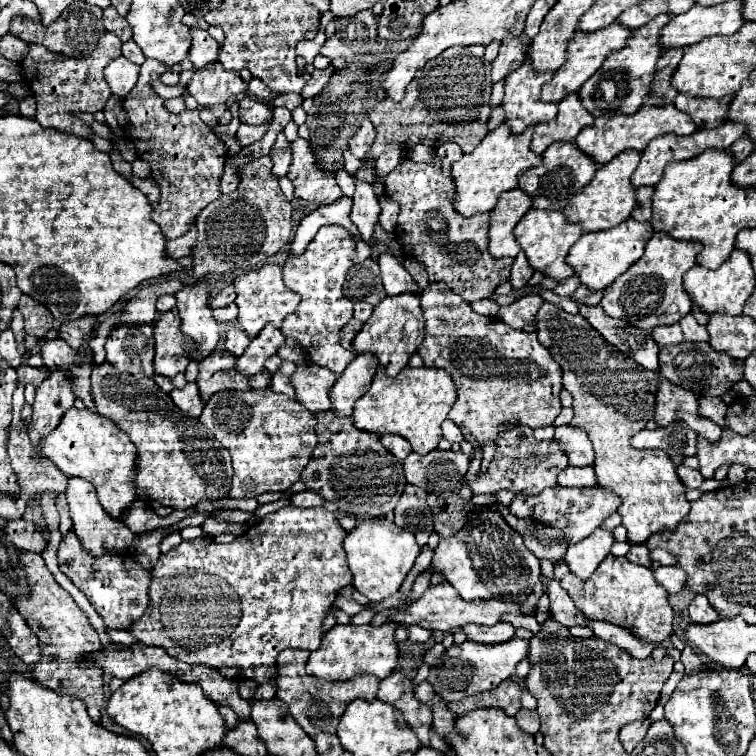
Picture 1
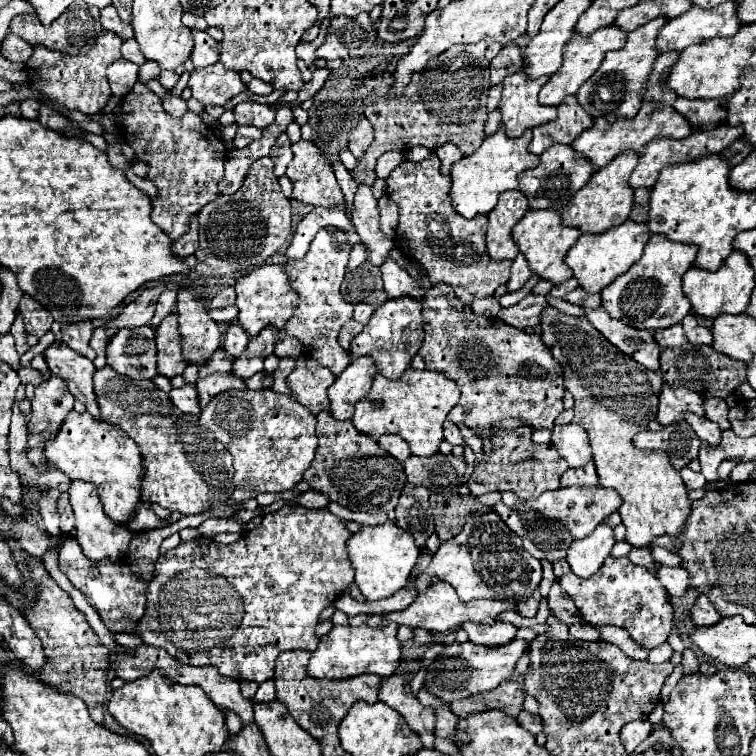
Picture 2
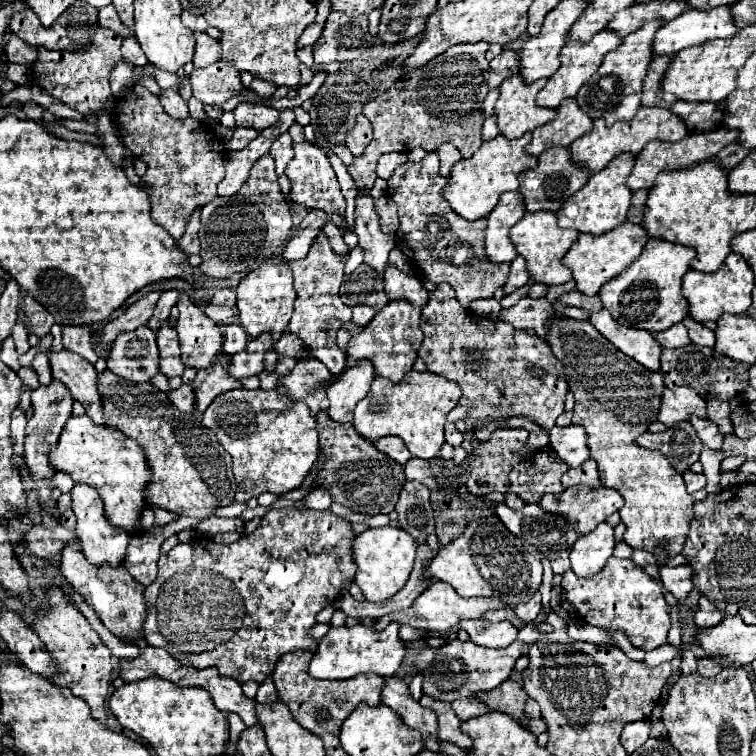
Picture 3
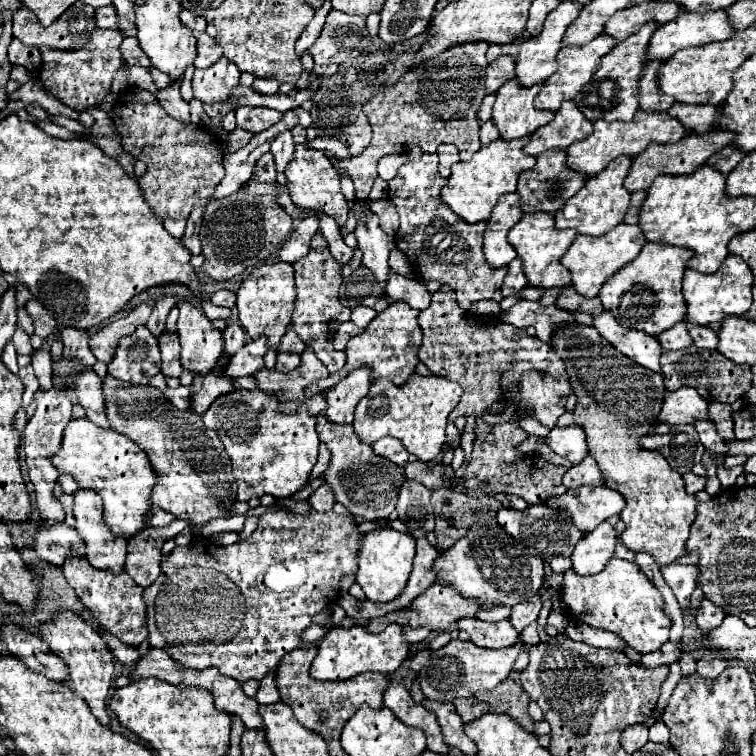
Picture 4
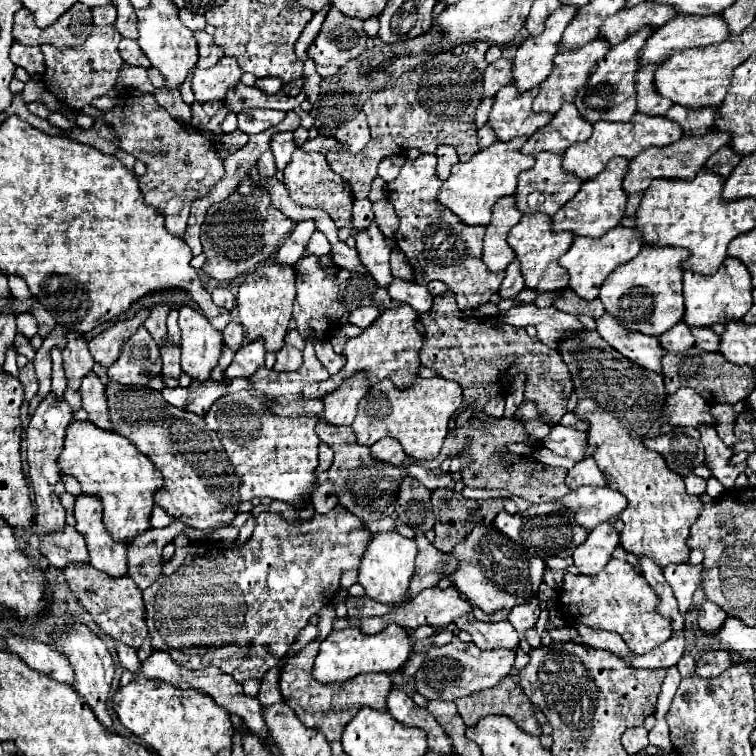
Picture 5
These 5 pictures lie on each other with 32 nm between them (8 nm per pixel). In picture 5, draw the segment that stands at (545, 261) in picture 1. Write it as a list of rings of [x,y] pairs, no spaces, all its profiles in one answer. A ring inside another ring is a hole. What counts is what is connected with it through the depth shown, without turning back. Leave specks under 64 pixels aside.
[[[524,214],[522,220],[508,232],[508,244],[514,250],[520,270],[524,276],[524,284],[536,292],[556,292],[568,288],[568,272],[558,264],[558,258],[570,248],[574,236],[568,232],[552,232],[552,218],[546,214]]]

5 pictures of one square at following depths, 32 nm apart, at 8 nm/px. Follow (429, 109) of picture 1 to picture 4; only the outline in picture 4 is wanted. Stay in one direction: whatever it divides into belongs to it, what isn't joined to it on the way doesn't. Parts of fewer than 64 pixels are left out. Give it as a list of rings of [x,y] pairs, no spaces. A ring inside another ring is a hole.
[[[486,42],[458,44],[450,50],[426,60],[406,72],[398,84],[410,84],[412,100],[402,94],[380,94],[372,96],[362,112],[368,116],[372,126],[372,142],[360,156],[350,156],[348,160],[340,160],[334,168],[344,172],[354,182],[356,198],[368,198],[376,174],[376,164],[386,154],[404,154],[414,146],[420,146],[422,152],[436,152],[440,144],[454,144],[460,152],[460,160],[466,162],[480,148],[478,140],[478,116],[476,110],[486,96],[484,90],[484,72],[486,72]]]

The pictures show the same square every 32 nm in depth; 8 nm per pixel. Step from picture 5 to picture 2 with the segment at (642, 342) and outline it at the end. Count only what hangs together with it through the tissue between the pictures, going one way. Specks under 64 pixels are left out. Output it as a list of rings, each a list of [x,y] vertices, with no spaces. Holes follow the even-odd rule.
[[[586,308],[586,318],[620,352],[628,354],[630,358],[634,358],[638,364],[642,364],[648,370],[660,368],[660,362],[658,362],[660,346],[656,344],[652,332],[644,332],[644,330],[626,326],[624,322],[610,318],[608,312],[604,312],[602,308],[598,308],[598,310]]]

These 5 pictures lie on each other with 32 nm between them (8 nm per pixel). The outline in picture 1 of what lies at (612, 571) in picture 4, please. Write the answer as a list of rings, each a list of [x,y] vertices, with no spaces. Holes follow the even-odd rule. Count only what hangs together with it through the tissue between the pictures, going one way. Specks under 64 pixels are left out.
[[[606,556],[588,580],[580,580],[570,572],[560,580],[560,586],[590,620],[604,620],[628,628],[636,638],[650,644],[658,644],[672,634],[672,606],[668,604],[668,592],[656,582],[650,568],[632,564],[628,558]]]

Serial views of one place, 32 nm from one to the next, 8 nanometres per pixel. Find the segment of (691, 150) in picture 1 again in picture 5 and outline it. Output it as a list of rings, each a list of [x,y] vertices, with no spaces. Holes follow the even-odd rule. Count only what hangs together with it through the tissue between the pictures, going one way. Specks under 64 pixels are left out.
[[[708,132],[700,138],[696,136],[684,136],[680,138],[678,142],[674,144],[668,144],[668,146],[662,146],[662,148],[646,148],[642,150],[636,158],[630,160],[628,164],[628,172],[622,180],[622,188],[628,192],[628,194],[634,194],[634,192],[644,192],[650,182],[654,178],[682,178],[682,180],[692,180],[696,176],[696,172],[700,172],[706,164],[706,160],[722,146],[726,146],[730,142],[730,136],[726,132]]]

